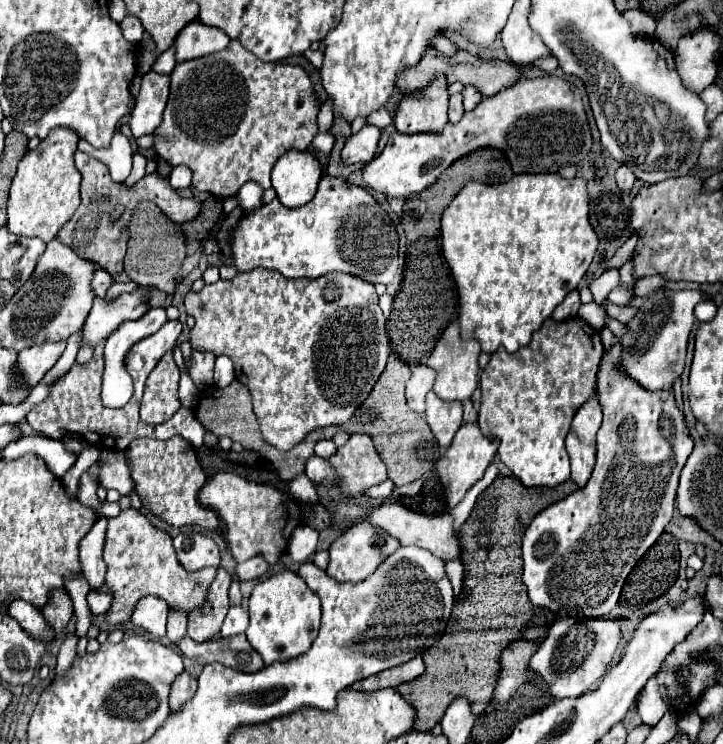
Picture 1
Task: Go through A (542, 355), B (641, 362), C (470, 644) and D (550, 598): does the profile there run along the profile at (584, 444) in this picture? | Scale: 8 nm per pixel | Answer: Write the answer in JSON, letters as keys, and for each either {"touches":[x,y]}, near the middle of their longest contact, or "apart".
{"A":{"touches":[568,431]},"B":"apart","C":{"touches":[574,482]},"D":{"touches":[595,441]}}

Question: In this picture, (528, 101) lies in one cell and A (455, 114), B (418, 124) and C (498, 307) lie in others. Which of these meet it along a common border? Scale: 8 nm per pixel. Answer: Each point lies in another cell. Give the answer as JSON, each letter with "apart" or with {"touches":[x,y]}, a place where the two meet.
{"A":{"touches":[458,121]},"B":{"touches":[423,132]},"C":{"touches":[536,172]}}

